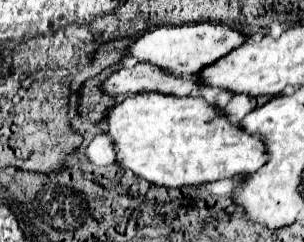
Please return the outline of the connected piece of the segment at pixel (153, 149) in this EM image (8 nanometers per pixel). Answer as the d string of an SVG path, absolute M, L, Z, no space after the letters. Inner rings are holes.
M135 94L107 108L103 122L107 126L105 134L117 148L115 162L137 178L165 188L251 174L267 160L259 138L247 136L237 124L227 122L203 98Z

